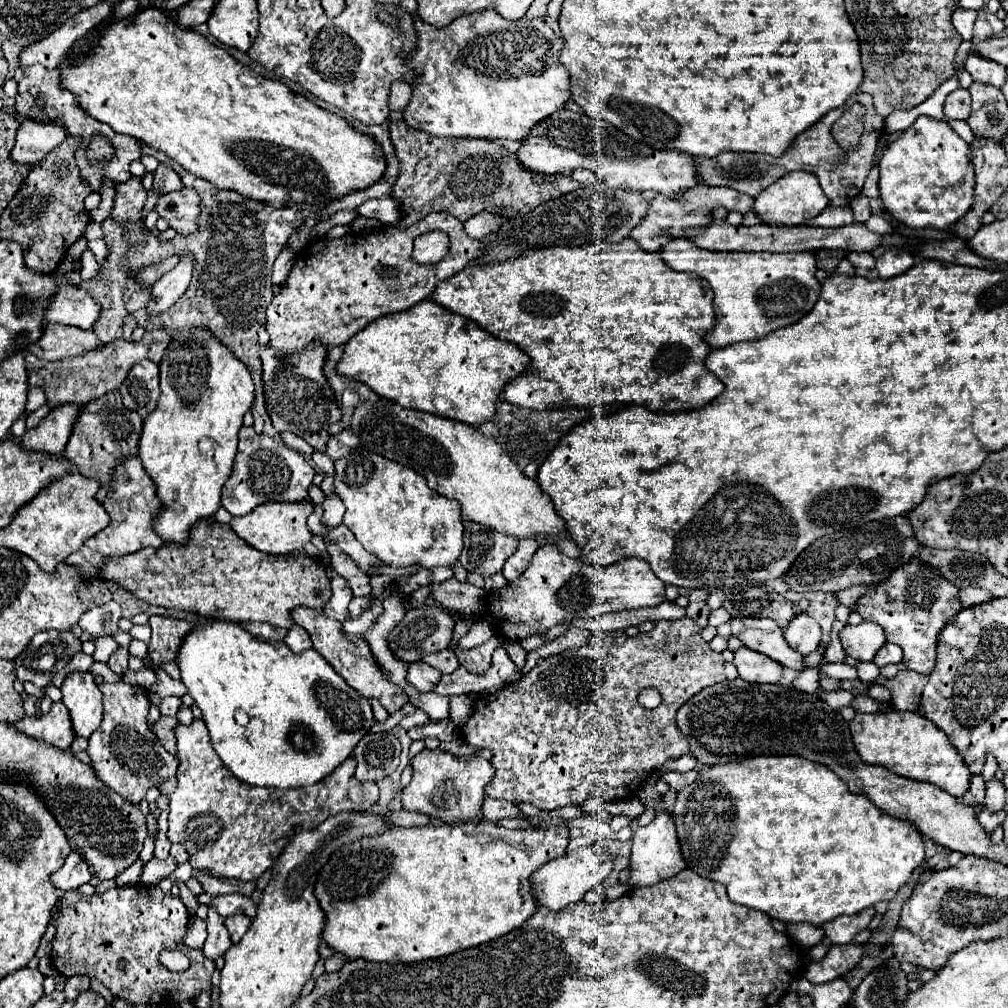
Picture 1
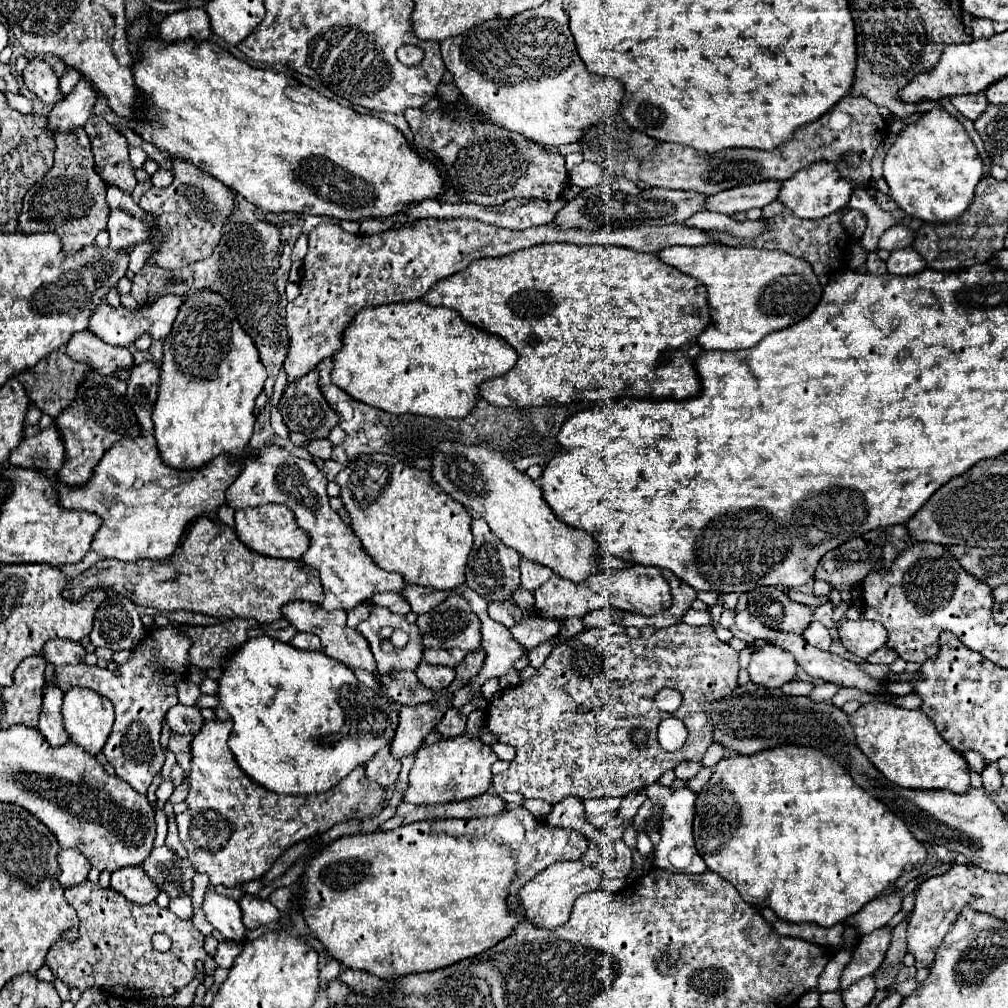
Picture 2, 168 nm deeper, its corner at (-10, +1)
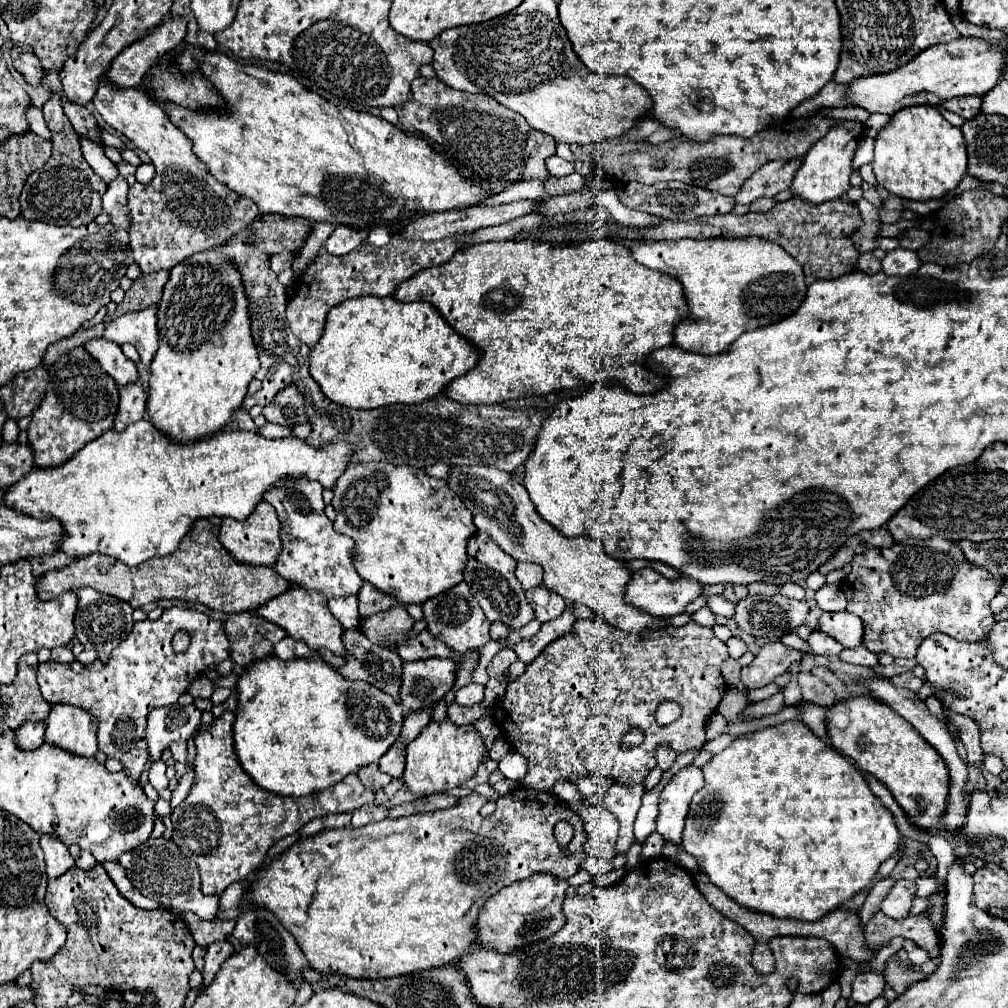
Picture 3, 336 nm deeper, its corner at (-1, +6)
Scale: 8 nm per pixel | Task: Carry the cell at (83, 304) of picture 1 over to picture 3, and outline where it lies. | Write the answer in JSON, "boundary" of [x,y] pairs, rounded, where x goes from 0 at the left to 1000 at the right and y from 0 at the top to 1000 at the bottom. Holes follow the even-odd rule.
{"boundary":[[[149,303],[143,305],[141,309],[129,309],[125,313],[119,313],[105,320],[101,334],[117,342],[131,340],[137,346],[141,360],[147,364],[157,346],[155,311],[157,311],[157,303]]]}

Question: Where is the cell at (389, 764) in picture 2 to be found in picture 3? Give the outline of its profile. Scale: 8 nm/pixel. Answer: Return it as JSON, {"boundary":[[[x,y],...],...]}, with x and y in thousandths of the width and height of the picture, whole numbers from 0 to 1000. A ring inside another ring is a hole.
{"boundary":[[[367,757],[367,759],[363,759],[363,761],[357,761],[357,765],[355,765],[355,771],[357,771],[357,775],[363,779],[363,781],[367,781],[367,783],[379,783],[379,781],[383,781],[385,777],[387,777],[387,769],[383,769],[383,767],[379,767],[377,763],[375,763],[375,757]]]}

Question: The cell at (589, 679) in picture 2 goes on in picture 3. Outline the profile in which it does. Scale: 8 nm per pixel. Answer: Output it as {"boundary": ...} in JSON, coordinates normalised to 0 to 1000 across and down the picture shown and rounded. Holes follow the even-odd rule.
{"boundary":[[[573,614],[567,626],[548,636],[530,654],[530,658],[524,658],[522,666],[508,676],[494,697],[488,699],[488,709],[500,723],[508,743],[524,755],[524,767],[516,779],[546,787],[554,775],[569,777],[575,771],[595,769],[619,781],[629,781],[635,779],[643,765],[651,761],[653,741],[667,741],[671,747],[694,743],[700,737],[698,721],[710,707],[720,686],[714,660],[722,652],[720,638],[714,636],[704,622],[690,620],[688,616],[677,622],[619,628],[597,614]],[[657,695],[671,695],[677,701],[677,709],[665,719],[653,719],[649,713],[649,707]],[[625,721],[635,721],[641,735],[627,745],[617,745],[615,731]]]}

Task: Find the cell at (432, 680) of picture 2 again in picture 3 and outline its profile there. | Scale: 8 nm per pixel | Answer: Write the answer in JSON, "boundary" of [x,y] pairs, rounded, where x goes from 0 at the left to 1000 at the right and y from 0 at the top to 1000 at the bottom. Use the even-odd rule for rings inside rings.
{"boundary":[[[421,654],[401,658],[397,693],[405,705],[433,699],[450,678],[452,658],[448,654]]]}

